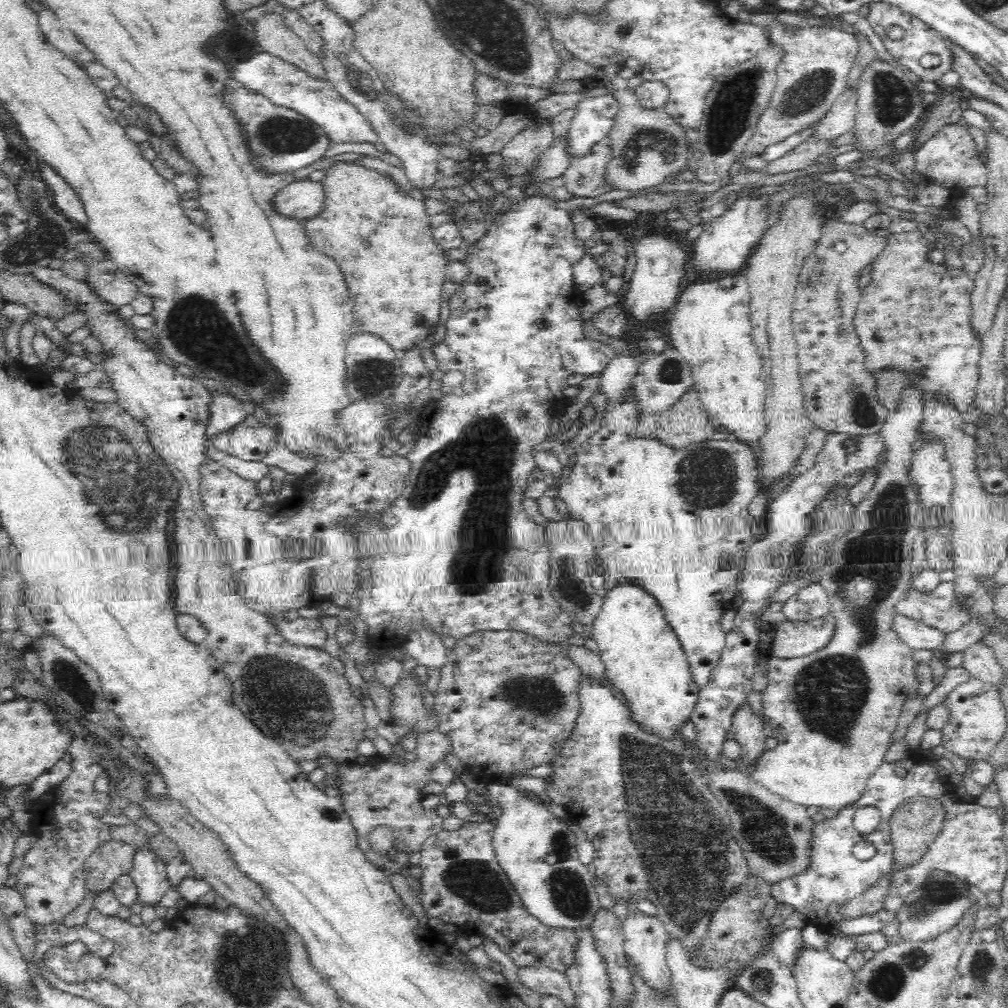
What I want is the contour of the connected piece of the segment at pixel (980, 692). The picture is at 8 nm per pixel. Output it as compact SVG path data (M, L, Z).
M970 676L968 681L952 688L950 694L942 700L942 705L948 711L948 719L940 728L941 745L966 761L987 761L1007 731L1007 712L1001 701L999 686Z

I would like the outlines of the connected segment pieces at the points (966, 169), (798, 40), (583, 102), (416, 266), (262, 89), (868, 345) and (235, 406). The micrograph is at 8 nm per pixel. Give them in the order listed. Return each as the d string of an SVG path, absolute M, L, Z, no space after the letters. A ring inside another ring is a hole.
M950 122L922 146L913 150L916 171L924 178L943 183L952 193L970 187L984 187L987 183L987 167L977 156L977 144L965 126Z
M754 12L746 18L750 24L768 28L770 45L782 49L772 98L758 119L752 139L745 145L746 155L753 157L796 132L817 125L847 88L848 74L858 54L858 40L853 34L826 26L788 30L790 25L782 24L774 13Z
M612 94L602 95L599 97L580 98L574 104L576 113L572 118L569 134L570 134L570 155L578 157L581 155L588 155L589 149L597 143L606 142L608 132L614 122L614 115L618 112L618 101Z
M336 162L324 173L326 176L318 182L324 190L324 210L302 222L306 236L314 248L336 260L354 303L353 317L362 324L363 332L379 336L394 350L421 344L438 322L447 270L444 250L434 240L423 202L400 194L396 182L386 174L355 162Z
M260 51L246 62L239 62L232 70L232 83L255 90L269 98L276 106L285 106L309 118L320 126L332 144L380 142L378 134L371 128L369 120L352 103L348 102L328 78L320 78L304 72L273 54Z
M921 226L891 233L886 248L871 264L872 282L861 289L852 320L854 332L858 335L858 347L864 353L864 369L872 376L884 369L898 371L908 381L908 386L922 391L920 401L932 398L952 405L959 413L970 410L975 406L981 357L981 342L976 339L970 325L974 276L969 276L967 271L948 270L945 263L928 262L928 241L924 238Z
M213 391L210 405L210 422L206 426L207 438L214 438L217 434L232 430L242 424L246 418L244 403L226 393Z

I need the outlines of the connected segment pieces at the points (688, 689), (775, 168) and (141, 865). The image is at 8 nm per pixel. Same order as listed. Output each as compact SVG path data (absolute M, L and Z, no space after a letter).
M622 579L614 588L611 588L605 594L603 598L602 608L600 614L596 620L594 620L594 626L592 631L592 638L596 643L598 643L598 656L605 667L605 679L608 680L610 685L612 685L612 692L616 694L621 692L624 695L624 698L628 700L628 708L630 708L630 719L644 731L646 734L655 736L658 739L662 740L672 740L676 738L678 732L680 732L681 726L689 721L692 711L695 709L696 703L699 699L699 690L700 688L694 683L694 680L691 678L691 673L689 672L689 664L686 661L685 653L682 651L682 646L676 637L676 634L671 630L671 627L666 623L664 619L664 614L656 603L656 599L652 597L651 594L648 594L644 589L630 583L628 579L624 581Z
M809 138L784 156L768 163L763 172L766 174L784 174L796 170L806 169L807 166L815 164L817 157L830 150L832 142L813 140Z
M146 847L137 849L132 868L127 873L137 886L137 895L144 908L158 906L166 891L172 888L166 879L166 864Z

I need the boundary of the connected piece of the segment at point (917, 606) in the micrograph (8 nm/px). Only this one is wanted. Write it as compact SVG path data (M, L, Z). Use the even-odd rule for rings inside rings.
M942 581L934 590L922 592L914 586L912 587L911 584L902 592L902 598L898 598L895 612L908 619L913 619L936 628L944 634L955 632L971 618L971 612L969 606L959 606L954 601L954 589L952 589L952 586L954 586L954 581Z

